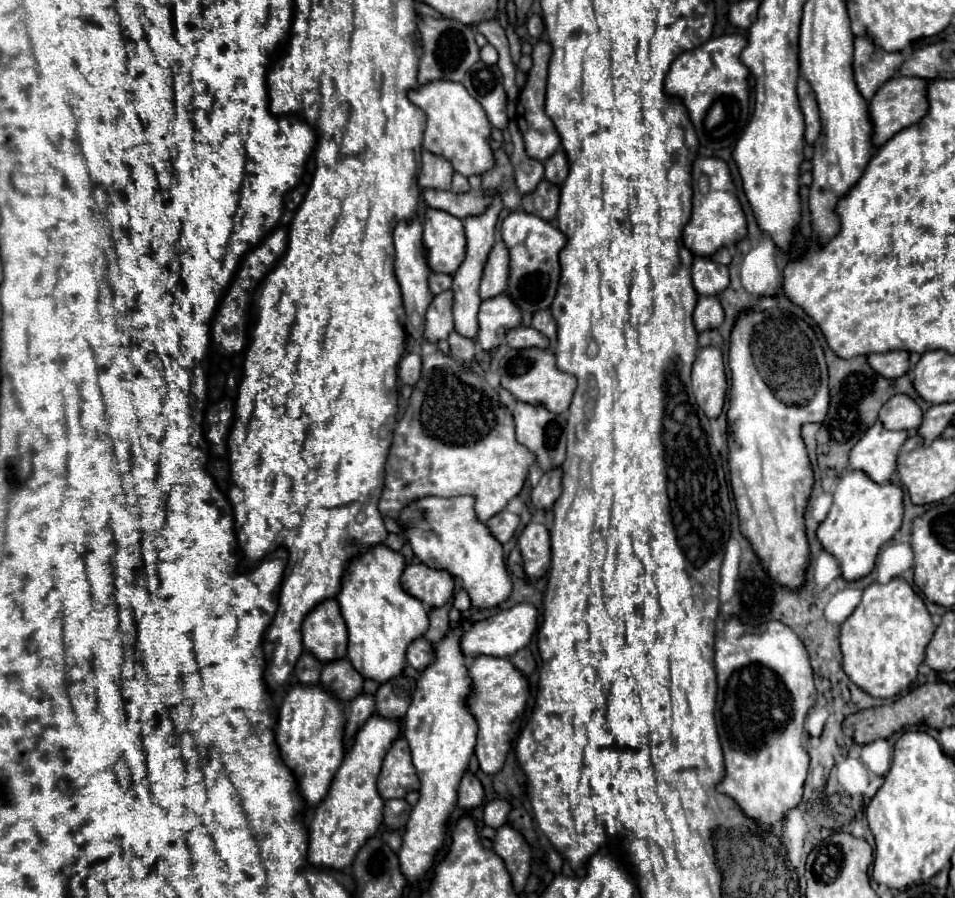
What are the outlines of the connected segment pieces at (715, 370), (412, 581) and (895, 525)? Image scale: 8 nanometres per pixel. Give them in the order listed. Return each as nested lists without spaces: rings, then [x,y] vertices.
[[[717,347],[699,349],[697,361],[693,363],[691,381],[697,405],[705,411],[709,419],[719,417],[725,403],[727,377],[725,377],[723,355]]]
[[[423,563],[405,567],[401,587],[427,607],[443,607],[453,597],[453,577],[447,571],[435,571]]]
[[[845,469],[837,489],[833,491],[833,505],[827,519],[817,529],[817,539],[827,553],[831,553],[841,567],[847,581],[863,579],[871,573],[875,557],[887,541],[893,539],[903,519],[903,491],[893,483],[875,483],[863,471]]]

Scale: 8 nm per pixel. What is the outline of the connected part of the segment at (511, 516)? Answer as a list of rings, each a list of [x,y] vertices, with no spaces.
[[[501,511],[497,515],[493,515],[489,521],[487,521],[487,527],[491,531],[491,535],[499,541],[499,543],[507,543],[515,529],[519,525],[519,515],[515,513],[509,513],[509,511]]]

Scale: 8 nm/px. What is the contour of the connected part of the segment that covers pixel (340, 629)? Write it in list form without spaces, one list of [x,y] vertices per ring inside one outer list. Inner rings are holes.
[[[335,599],[317,605],[303,621],[303,647],[321,663],[347,655],[347,625]]]

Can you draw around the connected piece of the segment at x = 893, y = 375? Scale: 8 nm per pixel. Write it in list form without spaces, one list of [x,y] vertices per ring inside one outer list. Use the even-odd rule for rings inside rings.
[[[891,351],[883,355],[869,355],[867,363],[877,375],[883,375],[885,379],[897,379],[909,371],[909,353]]]

